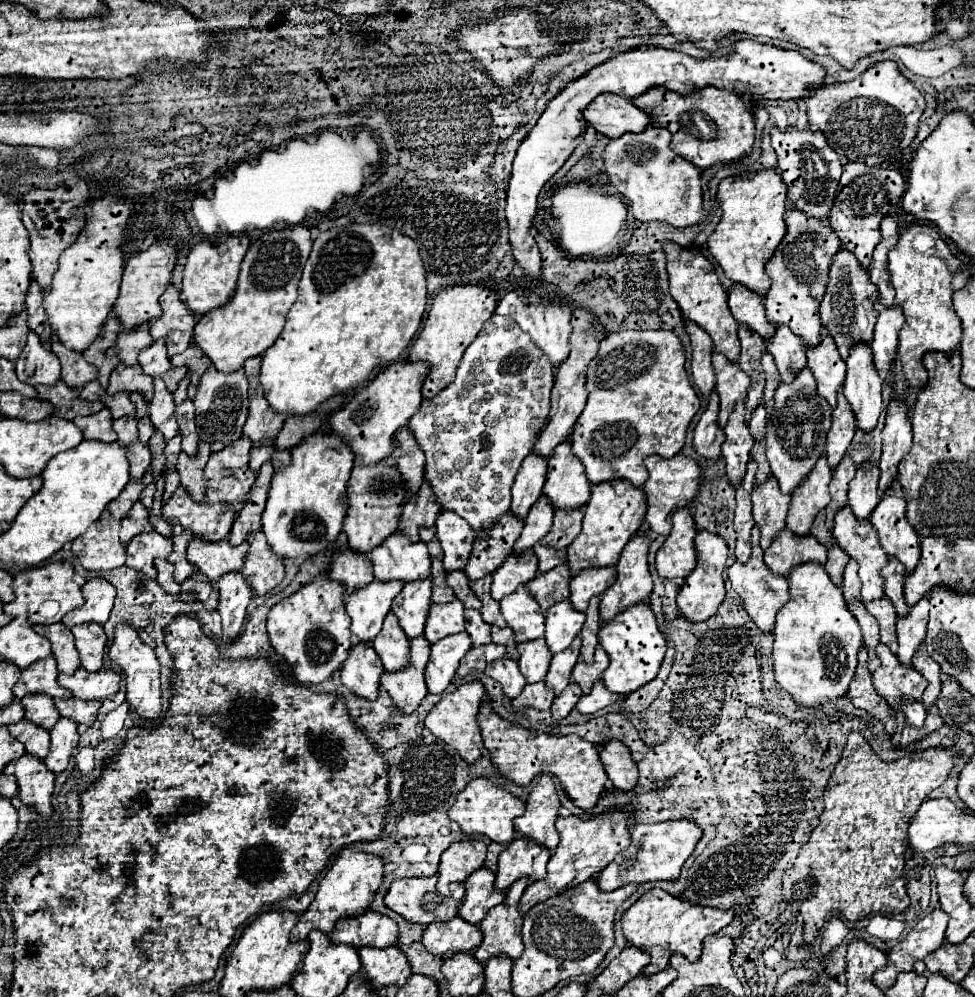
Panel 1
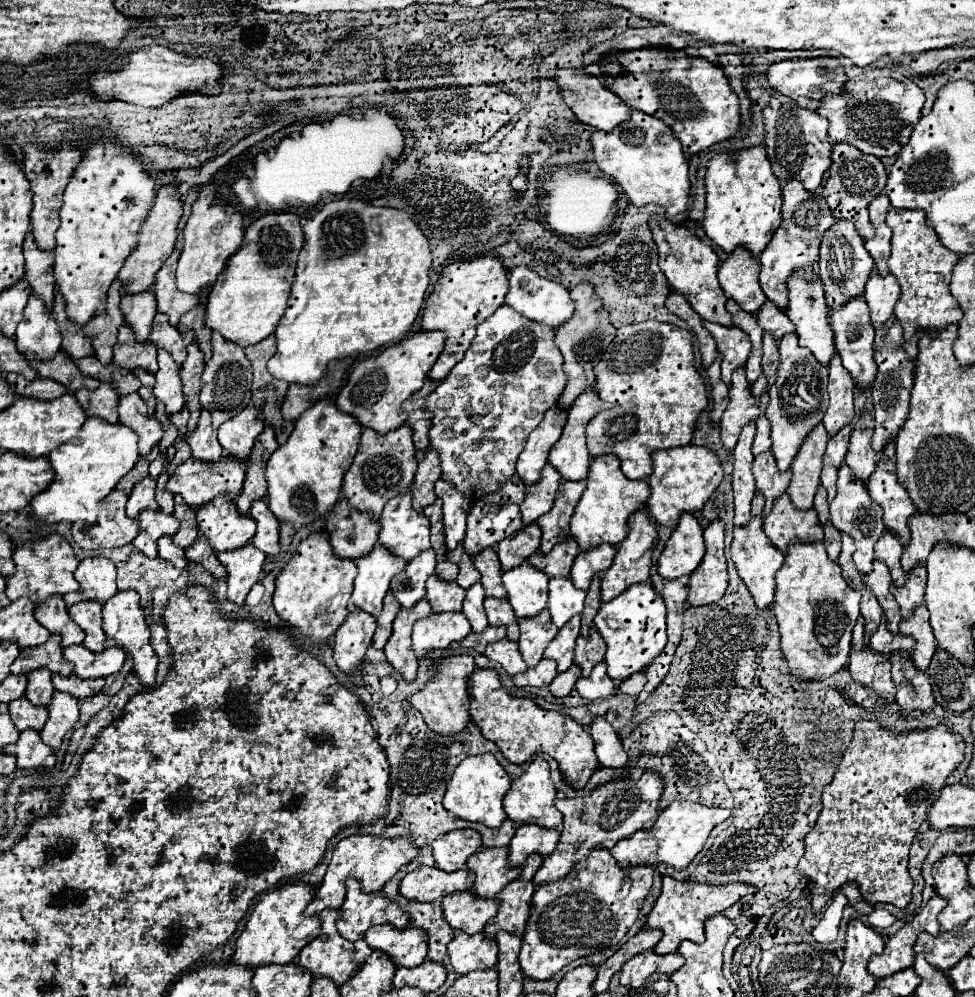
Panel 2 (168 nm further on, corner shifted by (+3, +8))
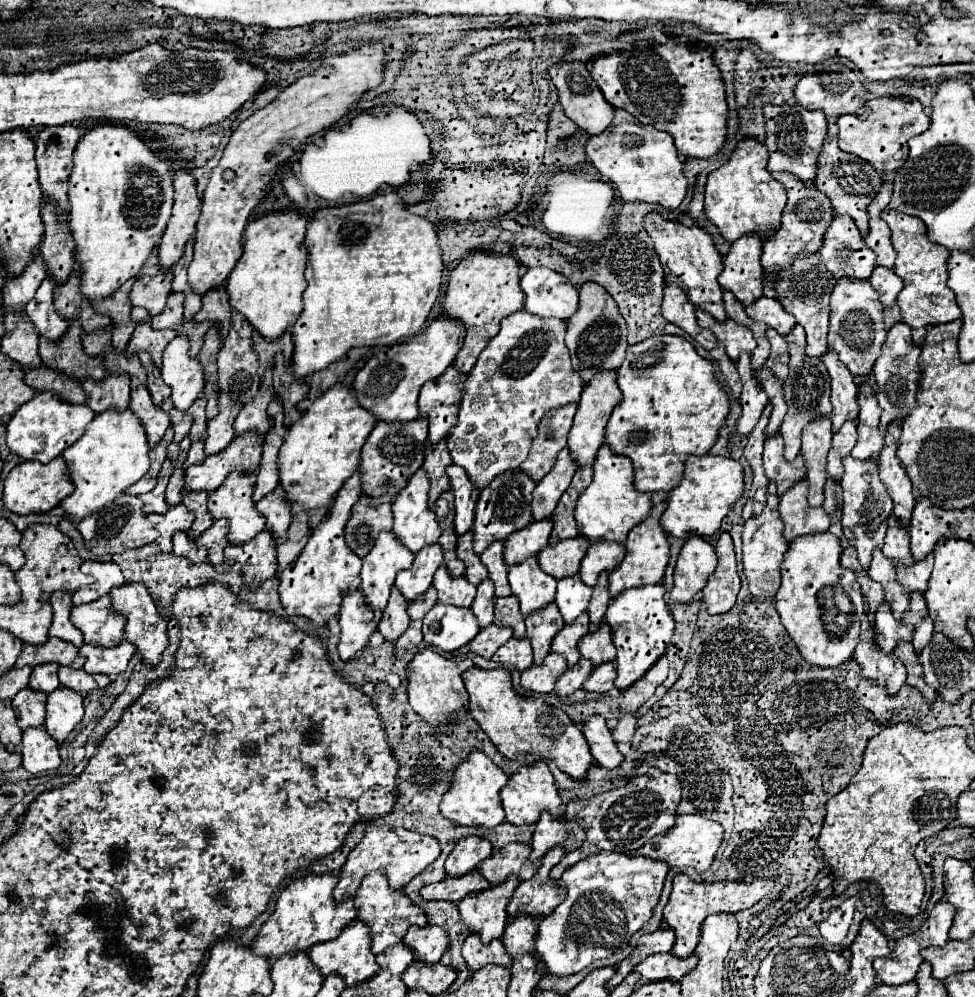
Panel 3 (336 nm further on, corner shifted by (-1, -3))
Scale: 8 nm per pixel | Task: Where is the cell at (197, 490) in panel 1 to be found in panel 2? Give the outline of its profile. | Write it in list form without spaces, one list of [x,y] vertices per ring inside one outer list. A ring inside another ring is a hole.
[[[207,409],[201,413],[197,429],[191,435],[187,435],[185,439],[189,441],[191,457],[197,457],[199,461],[215,463],[223,455],[223,449],[217,441],[217,431],[211,427],[211,417],[209,417]]]

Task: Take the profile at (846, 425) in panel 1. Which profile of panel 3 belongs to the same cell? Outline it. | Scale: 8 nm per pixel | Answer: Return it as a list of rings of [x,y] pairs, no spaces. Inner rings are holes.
[[[831,348],[821,360],[831,376],[831,404],[833,404],[831,422],[833,422],[833,432],[837,432],[843,426],[843,422],[853,420],[859,414],[857,386],[853,382],[853,374],[849,372],[849,368],[841,364],[841,360],[837,358],[835,352],[831,352]]]

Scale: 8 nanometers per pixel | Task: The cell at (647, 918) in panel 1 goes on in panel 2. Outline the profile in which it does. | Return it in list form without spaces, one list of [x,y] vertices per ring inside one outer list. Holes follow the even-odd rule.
[[[663,877],[661,895],[657,897],[651,913],[647,915],[647,927],[649,929],[661,929],[663,937],[655,945],[657,955],[667,955],[677,951],[679,943],[689,939],[693,943],[705,941],[705,923],[707,917],[723,913],[727,907],[737,903],[747,893],[755,893],[755,887],[741,885],[741,883],[729,883],[729,885],[705,885],[705,883],[679,883],[673,877]]]

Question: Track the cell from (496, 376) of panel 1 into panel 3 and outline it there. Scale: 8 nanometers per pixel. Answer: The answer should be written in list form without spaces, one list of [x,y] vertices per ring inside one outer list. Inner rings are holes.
[[[517,310],[501,320],[499,334],[481,352],[473,372],[465,382],[459,420],[447,434],[447,448],[453,462],[465,468],[477,488],[487,488],[499,472],[515,470],[525,462],[531,440],[537,436],[537,424],[547,410],[579,400],[583,384],[579,372],[571,364],[569,348],[565,346],[565,328],[565,320],[545,320],[541,316],[533,316],[531,312]]]

